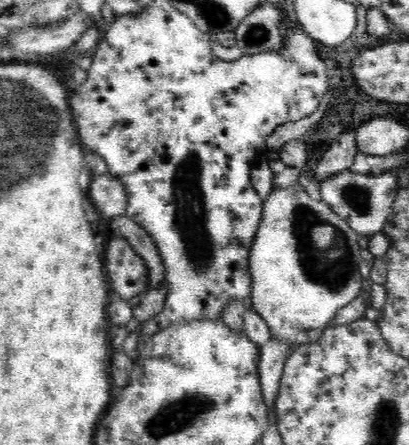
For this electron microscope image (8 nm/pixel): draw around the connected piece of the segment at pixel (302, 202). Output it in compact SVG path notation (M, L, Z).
M297 183L290 187L273 186L271 194L267 198L263 198L263 218L261 218L261 224L255 232L255 240L251 244L251 252L249 252L249 271L253 275L253 287L252 287L252 308L254 311L263 318L267 323L272 336L277 340L288 340L288 342L294 342L293 348L300 343L305 342L307 334L311 330L323 331L329 326L329 322L335 318L335 314L347 306L351 300L355 300L357 296L362 292L363 277L359 273L359 251L362 246L358 242L358 234L347 224L346 220L343 220L325 201L311 199L304 188Z

